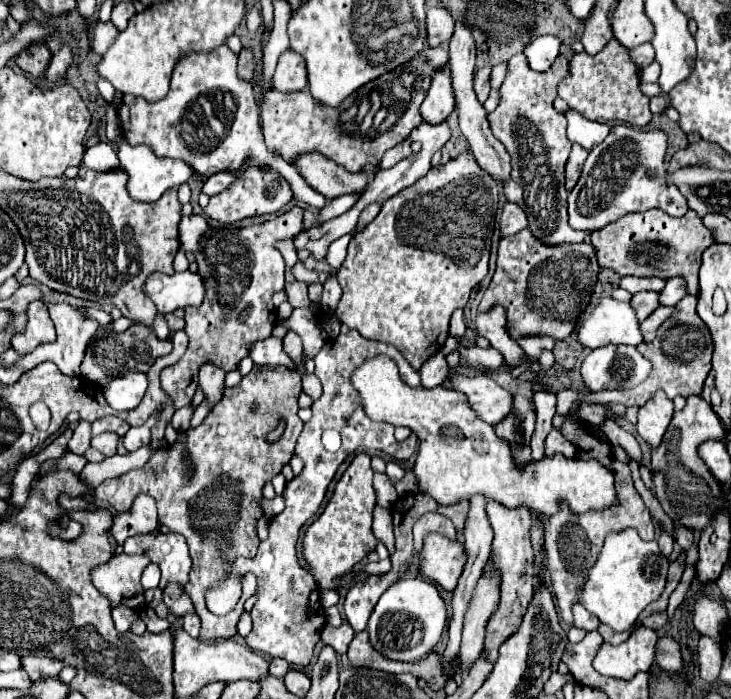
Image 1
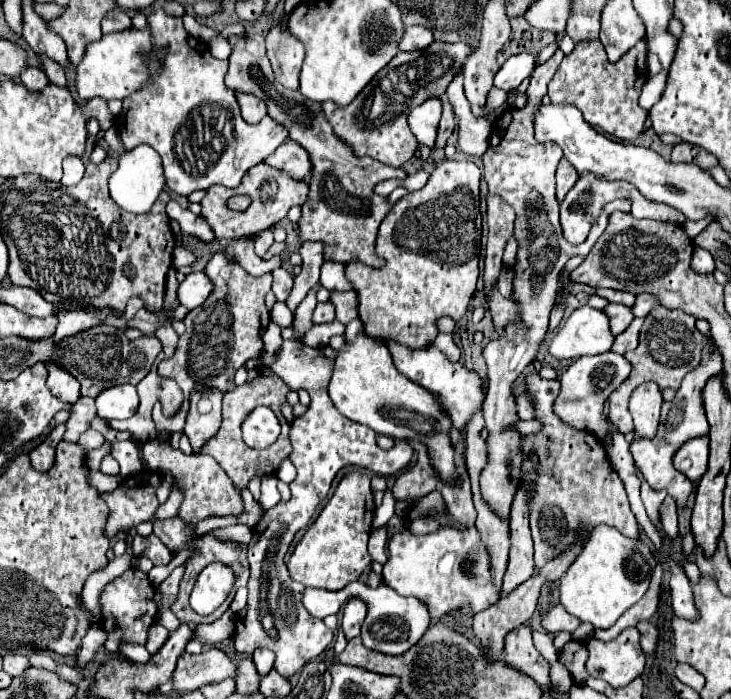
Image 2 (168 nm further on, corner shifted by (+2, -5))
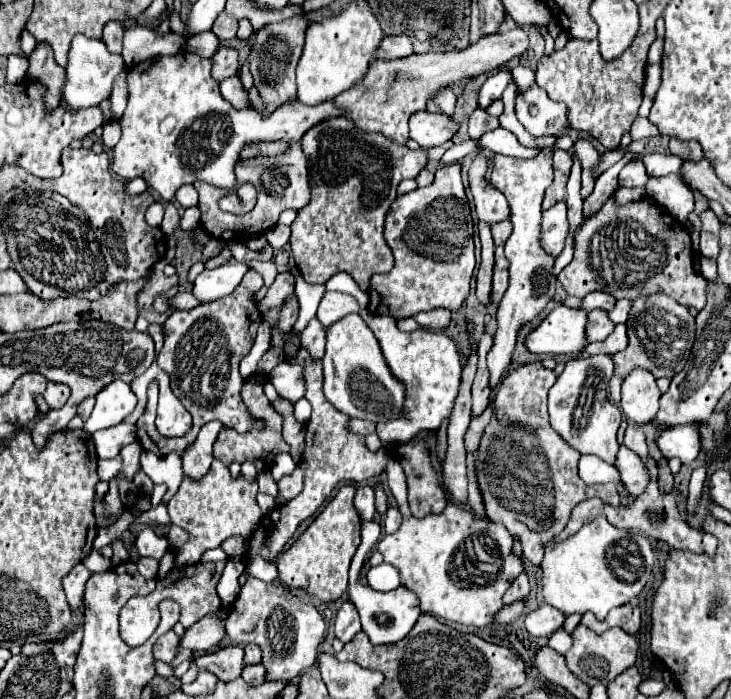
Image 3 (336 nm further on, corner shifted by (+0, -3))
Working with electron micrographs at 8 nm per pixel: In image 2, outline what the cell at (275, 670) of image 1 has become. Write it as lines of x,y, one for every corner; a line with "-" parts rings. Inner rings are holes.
261,648
261,650
255,650
255,652
253,652
253,662
255,662
257,672
259,672
261,676
265,676
265,672
273,670
273,660
275,660
275,656
273,656
273,652
269,652
267,648

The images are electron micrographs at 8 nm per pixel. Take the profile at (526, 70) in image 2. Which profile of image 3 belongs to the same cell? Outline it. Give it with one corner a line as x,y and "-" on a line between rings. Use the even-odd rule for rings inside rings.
497,72
497,74
489,76
487,82
485,82
485,84
481,86
481,90
479,90
477,106
479,106
479,108
487,108
493,100
501,98
501,94
503,94
503,90
507,88
509,80
511,80
511,72

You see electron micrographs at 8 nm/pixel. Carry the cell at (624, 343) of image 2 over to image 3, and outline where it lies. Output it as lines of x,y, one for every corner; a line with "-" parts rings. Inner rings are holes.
617,324
615,332
611,332
603,342
597,344
589,344
585,348
585,354
595,356
595,354
615,354
627,348
627,326
625,324

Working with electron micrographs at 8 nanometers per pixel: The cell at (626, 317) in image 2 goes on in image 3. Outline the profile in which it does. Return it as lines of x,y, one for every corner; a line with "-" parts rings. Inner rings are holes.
591,310
587,312
587,344
591,342
601,342
611,334
613,322
607,318
607,312
603,310

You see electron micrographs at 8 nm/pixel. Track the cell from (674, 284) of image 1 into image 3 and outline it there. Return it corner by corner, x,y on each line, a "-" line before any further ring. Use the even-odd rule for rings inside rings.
617,300
615,308
609,312
611,322
623,324
627,320
627,316
629,316
629,310
631,310
631,300

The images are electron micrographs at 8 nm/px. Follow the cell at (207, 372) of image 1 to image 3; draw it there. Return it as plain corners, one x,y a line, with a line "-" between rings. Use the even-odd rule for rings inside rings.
217,420
209,422
201,428
195,444
191,444
183,456
183,476
185,478
199,480
207,474
207,470
213,462
213,444
215,444
215,438
221,428
223,426

